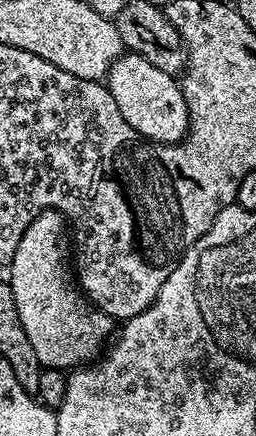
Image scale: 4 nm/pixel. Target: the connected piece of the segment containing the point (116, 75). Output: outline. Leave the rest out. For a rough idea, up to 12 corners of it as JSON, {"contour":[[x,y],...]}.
{"contour":[[126,51],[104,78],[139,138],[173,145],[190,127],[181,84]]}

